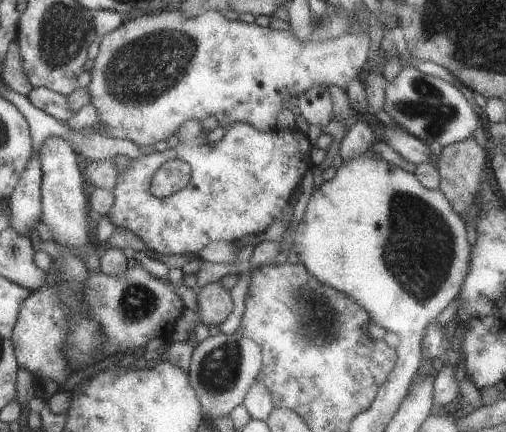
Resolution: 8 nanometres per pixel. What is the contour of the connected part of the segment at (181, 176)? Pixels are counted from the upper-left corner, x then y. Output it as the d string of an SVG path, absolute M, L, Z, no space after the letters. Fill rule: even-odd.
M179 158L166 161L149 181L149 193L164 198L183 189L190 180L191 168Z

